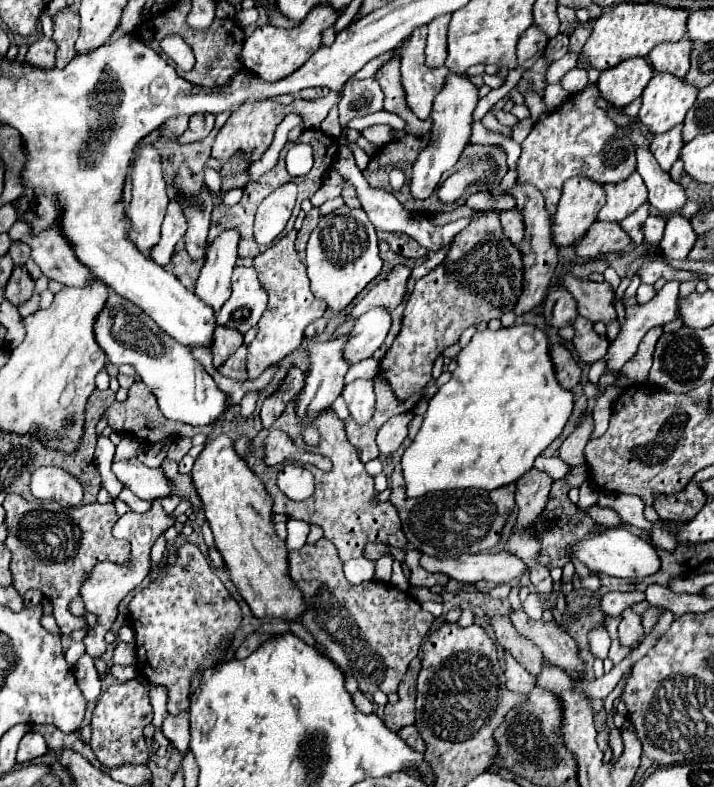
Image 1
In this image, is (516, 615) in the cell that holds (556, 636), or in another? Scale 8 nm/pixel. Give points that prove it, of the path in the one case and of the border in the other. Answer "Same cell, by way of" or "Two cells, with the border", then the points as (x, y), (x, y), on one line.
Same cell, by way of (531, 631)

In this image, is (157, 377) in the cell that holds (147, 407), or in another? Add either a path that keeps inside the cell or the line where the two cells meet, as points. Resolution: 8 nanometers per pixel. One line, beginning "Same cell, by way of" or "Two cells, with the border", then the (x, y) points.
Two cells, with the border (141, 381), (155, 395), (159, 408), (167, 420), (188, 424), (192, 427), (215, 425)

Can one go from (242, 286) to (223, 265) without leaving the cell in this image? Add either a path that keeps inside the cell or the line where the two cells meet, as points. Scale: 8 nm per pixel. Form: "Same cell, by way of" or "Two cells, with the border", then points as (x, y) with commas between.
Two cells, with the border (216, 313), (219, 312), (219, 310), (225, 305), (225, 302), (227, 302), (227, 300), (231, 297), (232, 273), (236, 267)

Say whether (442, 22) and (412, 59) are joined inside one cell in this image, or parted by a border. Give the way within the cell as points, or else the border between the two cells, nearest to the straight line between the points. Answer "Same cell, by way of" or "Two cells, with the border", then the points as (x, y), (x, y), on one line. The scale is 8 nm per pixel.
Two cells, with the border (427, 25), (428, 36), (426, 39), (425, 48), (426, 65), (432, 69), (437, 69), (444, 65)

